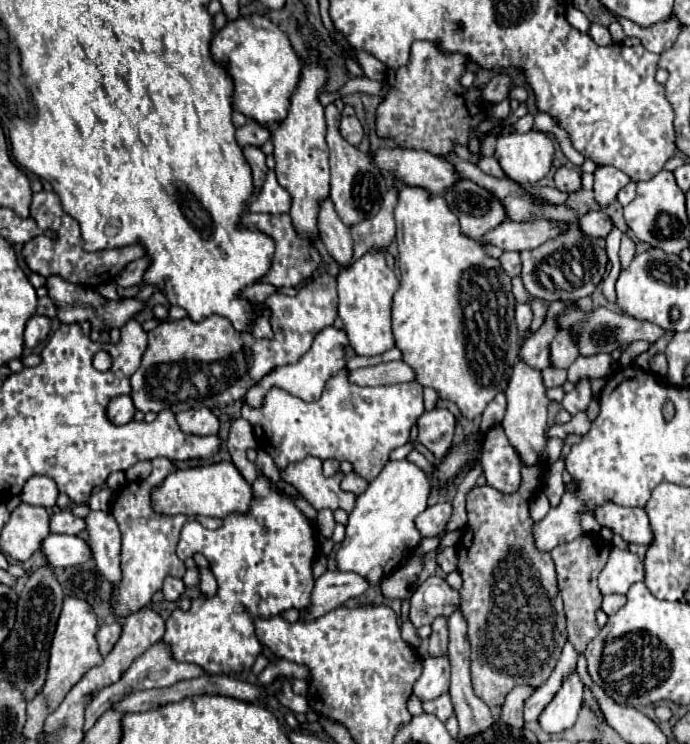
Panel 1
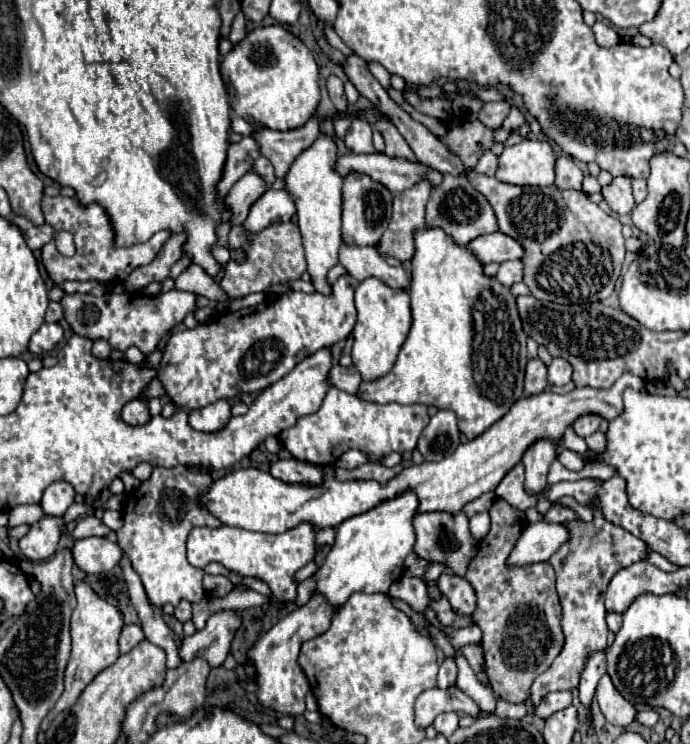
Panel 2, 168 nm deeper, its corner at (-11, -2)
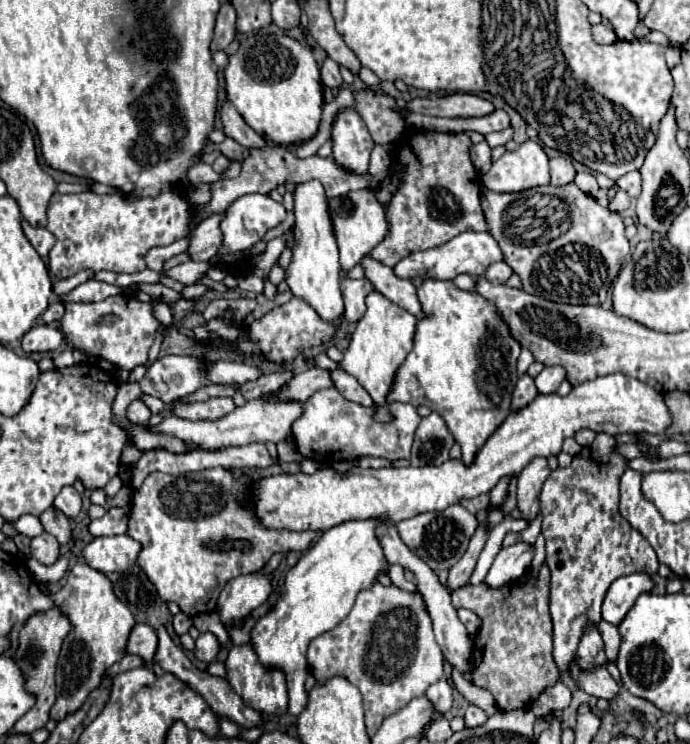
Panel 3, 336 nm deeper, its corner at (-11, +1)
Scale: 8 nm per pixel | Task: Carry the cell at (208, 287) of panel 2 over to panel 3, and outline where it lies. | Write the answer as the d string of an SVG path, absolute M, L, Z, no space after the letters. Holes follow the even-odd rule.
M185 262L185 264L179 264L179 266L173 266L169 268L165 274L173 280L179 280L181 284L195 284L199 282L209 270L209 262Z

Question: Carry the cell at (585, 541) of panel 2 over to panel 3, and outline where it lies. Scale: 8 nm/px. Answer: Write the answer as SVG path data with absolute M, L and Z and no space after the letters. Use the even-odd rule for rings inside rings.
M597 434L591 446L585 446L567 468L557 468L541 492L541 512L543 512L543 536L547 544L545 564L551 568L551 598L549 610L553 618L553 660L561 674L569 672L575 658L575 650L589 626L599 626L601 622L601 602L613 580L623 574L649 572L655 574L659 560L651 544L631 528L631 524L619 514L619 476L627 468L625 458L613 452L615 438L611 434Z

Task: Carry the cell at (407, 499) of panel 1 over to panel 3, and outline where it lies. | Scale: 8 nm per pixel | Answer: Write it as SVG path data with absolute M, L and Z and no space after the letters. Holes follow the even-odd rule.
M389 518L349 520L333 526L321 534L315 546L293 566L285 578L279 598L271 612L267 612L253 628L251 642L259 654L259 662L267 668L279 668L287 674L289 714L299 716L307 706L307 692L303 688L307 678L305 652L313 638L333 630L351 610L357 594L371 588L381 572L389 572L389 562L375 530L381 524L391 524Z

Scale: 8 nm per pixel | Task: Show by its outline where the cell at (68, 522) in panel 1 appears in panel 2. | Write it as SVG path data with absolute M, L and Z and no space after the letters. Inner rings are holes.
M87 515L83 519L79 519L77 527L73 529L75 539L85 539L85 537L107 537L111 533L111 529L107 529L107 525L103 525L101 519L97 519L95 515Z

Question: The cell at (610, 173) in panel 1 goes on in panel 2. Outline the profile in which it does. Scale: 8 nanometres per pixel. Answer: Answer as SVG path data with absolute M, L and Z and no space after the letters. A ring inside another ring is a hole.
M615 177L611 185L603 187L603 197L617 215L627 215L635 205L631 199L631 179Z

